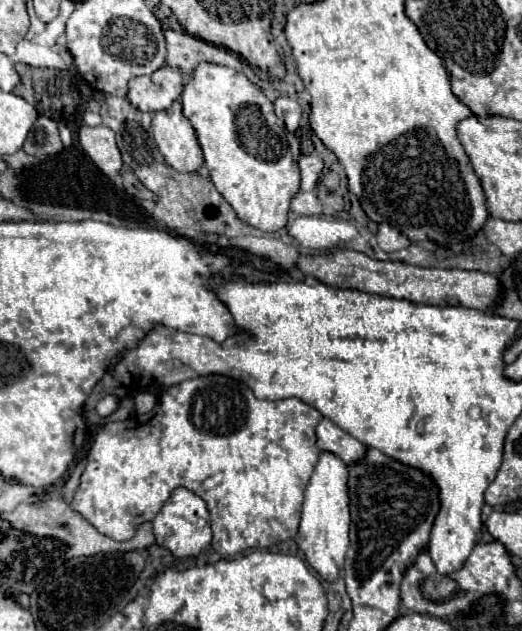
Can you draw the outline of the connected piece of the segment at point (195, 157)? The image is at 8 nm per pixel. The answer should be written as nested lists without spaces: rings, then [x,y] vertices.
[[[175,101],[169,109],[155,113],[151,129],[159,151],[175,171],[191,173],[203,167],[203,149],[193,125],[181,111],[181,101]]]

